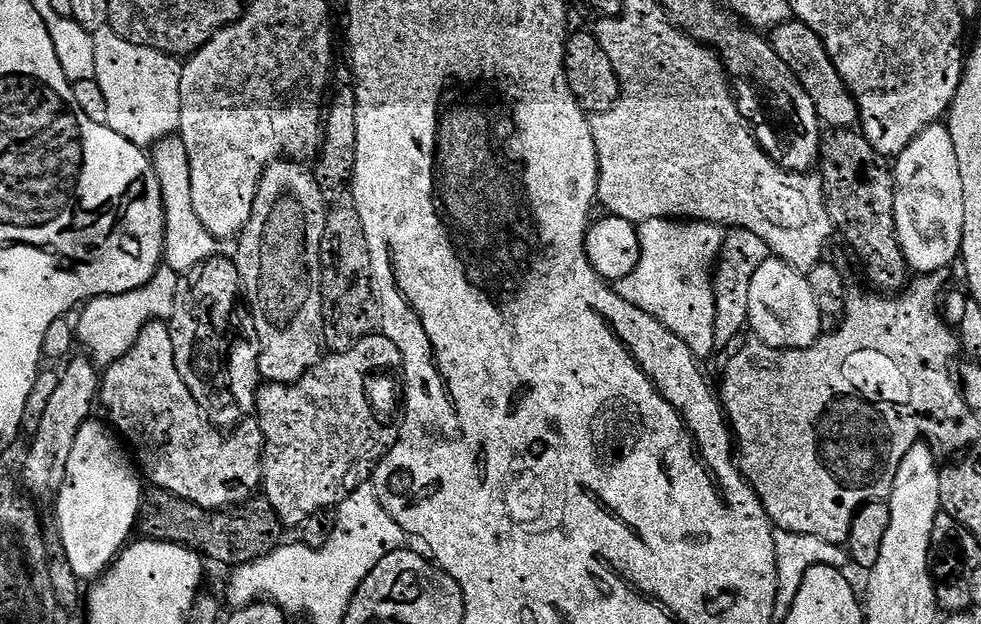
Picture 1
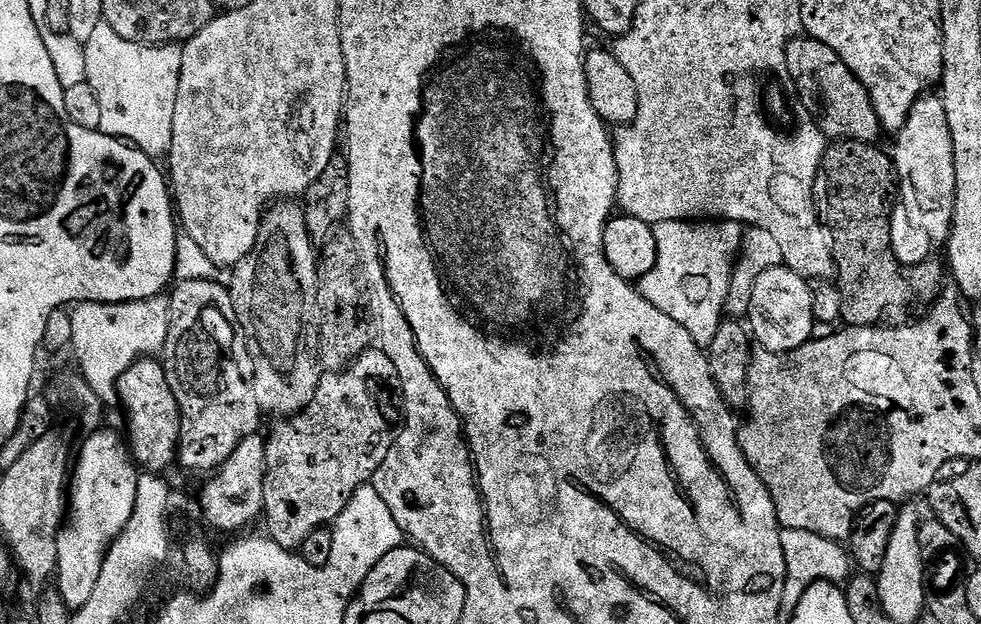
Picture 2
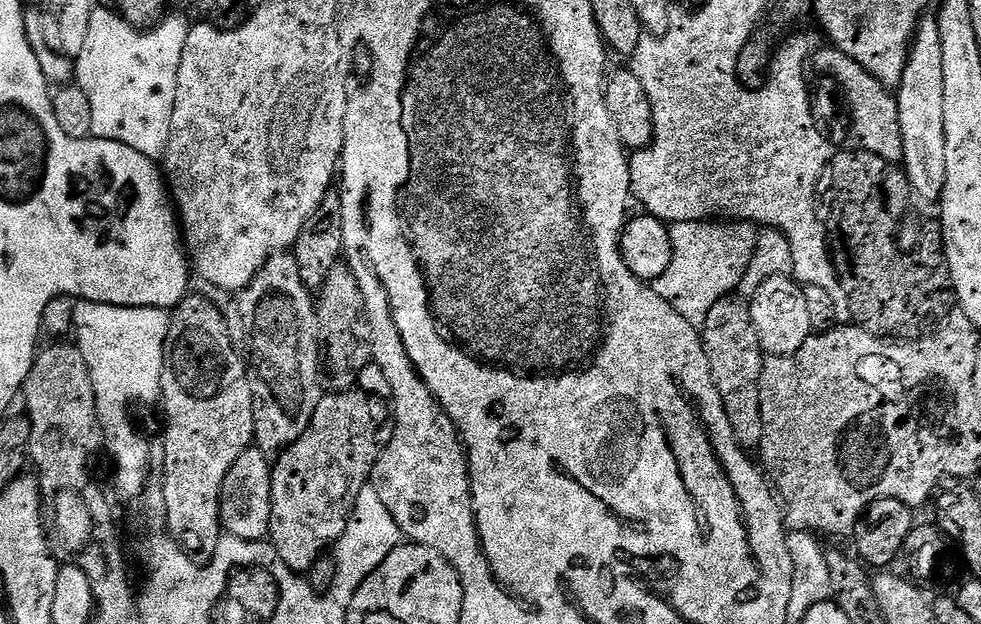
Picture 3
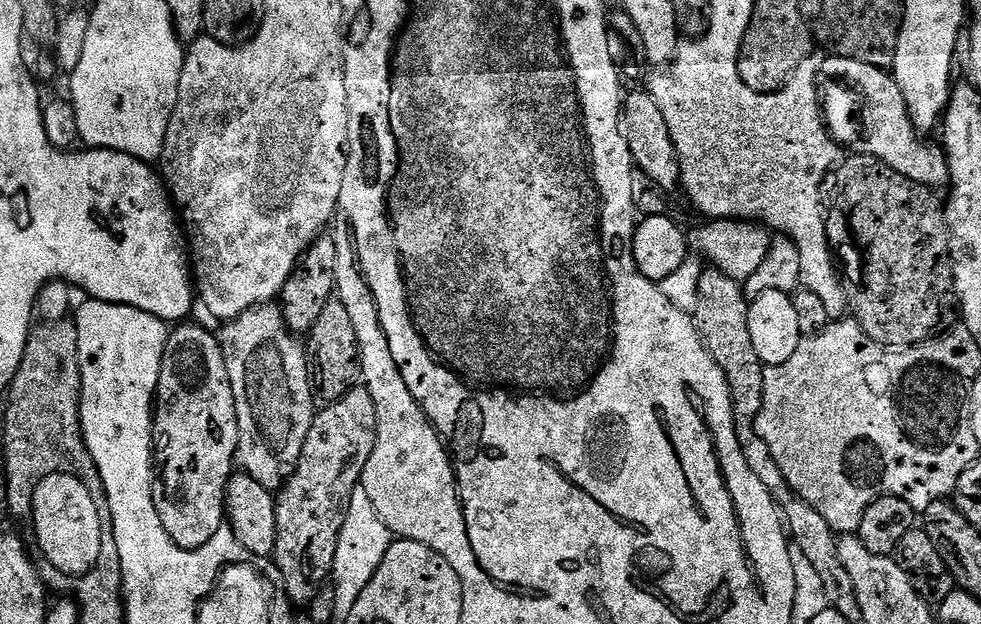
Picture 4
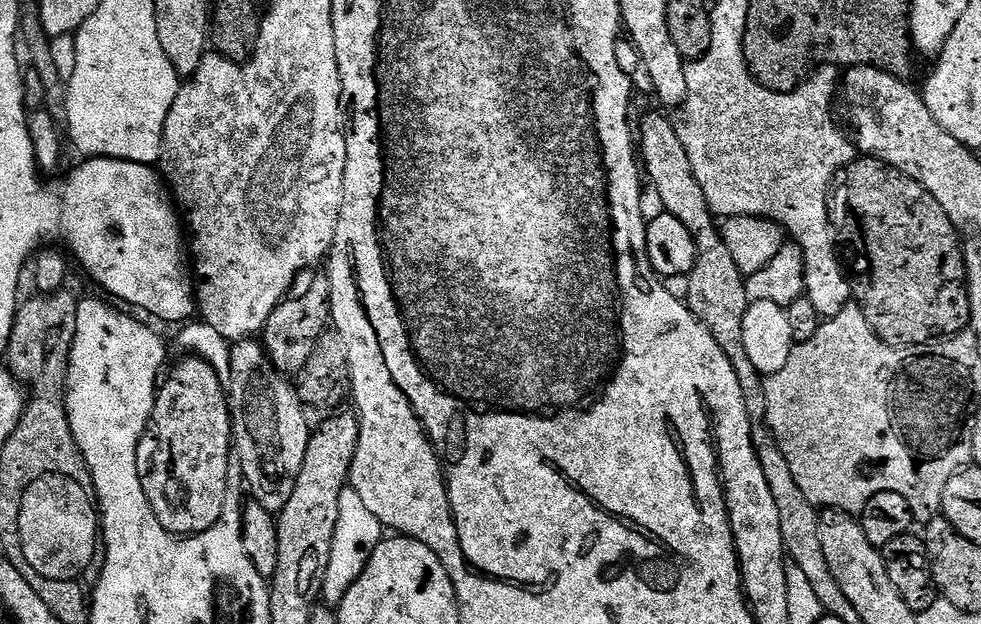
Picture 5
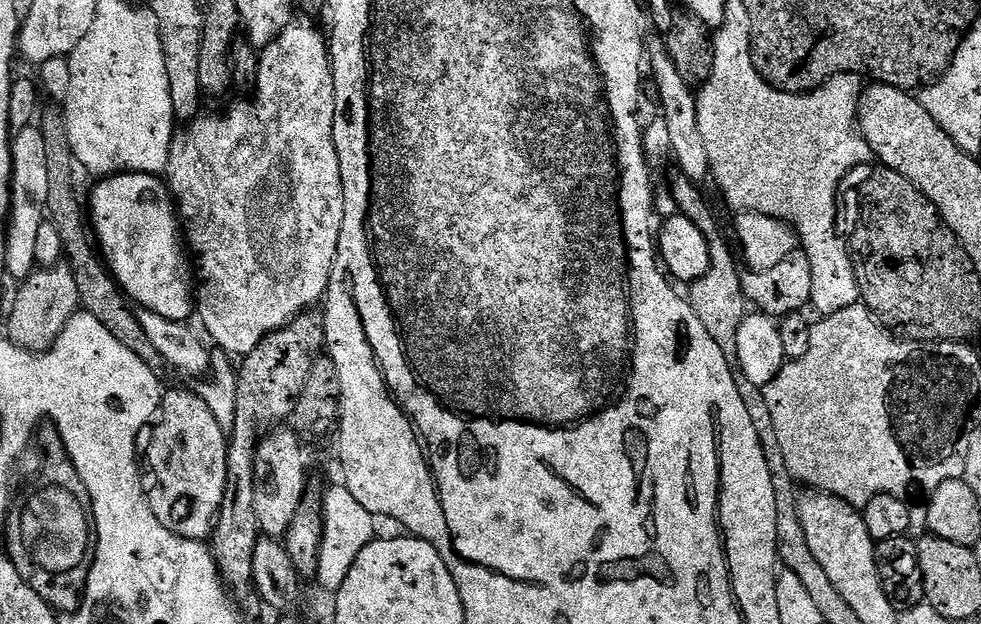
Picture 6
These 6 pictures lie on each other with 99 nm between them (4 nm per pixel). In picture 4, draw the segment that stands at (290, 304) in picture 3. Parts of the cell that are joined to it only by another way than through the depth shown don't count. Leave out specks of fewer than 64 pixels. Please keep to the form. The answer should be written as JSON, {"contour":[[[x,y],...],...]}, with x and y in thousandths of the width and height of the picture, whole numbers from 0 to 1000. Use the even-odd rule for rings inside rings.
{"contour":[[[281,484],[252,494],[246,506],[231,514],[225,526],[228,527],[222,532],[222,543],[230,580],[230,599],[234,599],[234,619],[239,625],[243,670],[241,728],[244,748],[267,779],[284,785],[290,780],[290,771],[305,740],[318,681],[320,643],[314,566],[311,553],[302,546],[305,543],[290,513],[288,492]]]}

